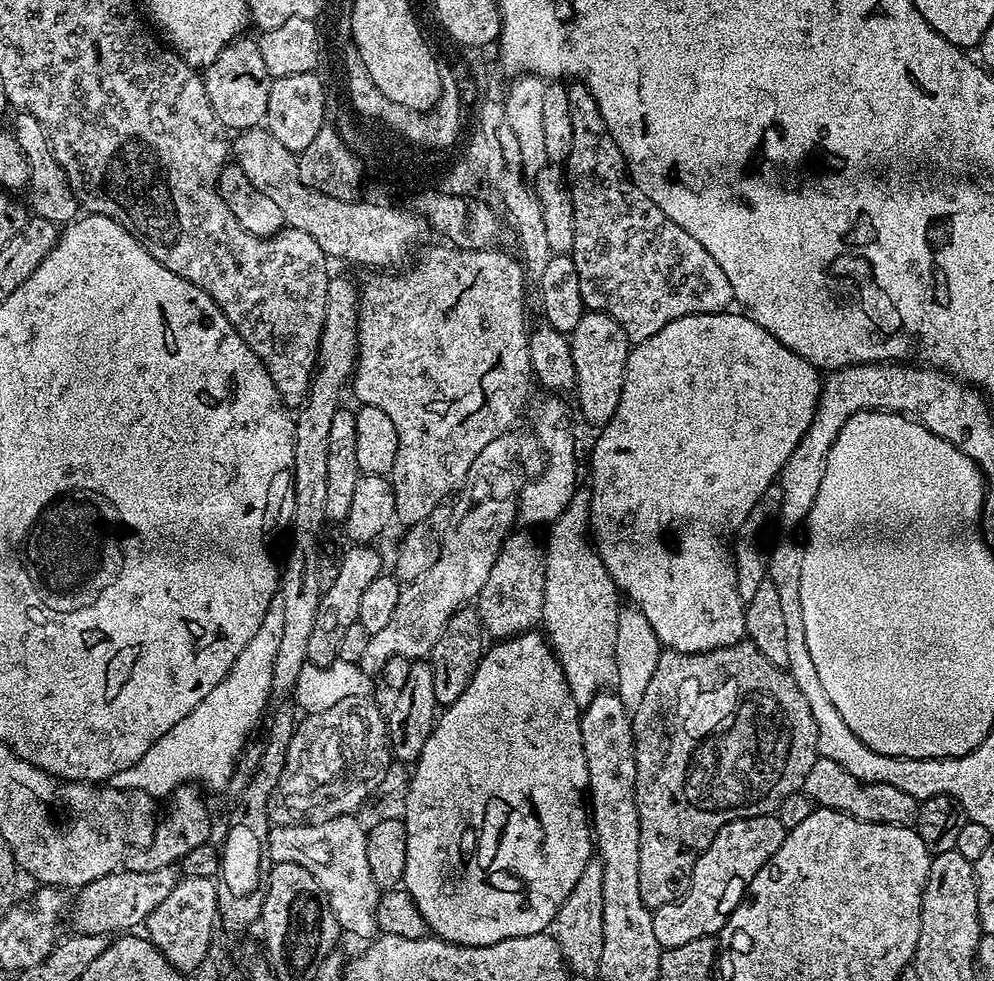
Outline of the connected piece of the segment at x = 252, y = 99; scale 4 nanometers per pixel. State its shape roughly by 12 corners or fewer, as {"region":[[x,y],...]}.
{"region":[[255,39],[203,69],[206,98],[231,130],[265,123],[272,80]]}

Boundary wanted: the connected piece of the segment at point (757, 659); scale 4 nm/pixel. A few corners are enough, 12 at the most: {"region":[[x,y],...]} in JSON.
{"region":[[745,638],[661,651],[631,713],[638,890],[687,889],[818,758]]}

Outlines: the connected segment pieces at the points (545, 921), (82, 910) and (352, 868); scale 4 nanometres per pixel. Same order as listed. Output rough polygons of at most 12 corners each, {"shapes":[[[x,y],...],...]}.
{"shapes":[[[485,651],[407,781],[429,933],[551,929],[594,856],[582,708]],[[177,864],[126,868],[75,895],[72,930],[133,931],[174,890]],[[355,815],[269,831],[314,874],[345,933],[372,938],[382,892]]]}

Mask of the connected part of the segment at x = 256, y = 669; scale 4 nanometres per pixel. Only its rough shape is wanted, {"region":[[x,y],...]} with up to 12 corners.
{"region":[[273,602],[226,678],[111,787],[232,780],[273,695]]}

